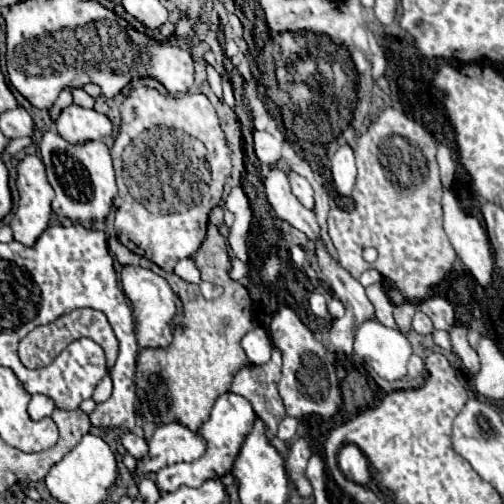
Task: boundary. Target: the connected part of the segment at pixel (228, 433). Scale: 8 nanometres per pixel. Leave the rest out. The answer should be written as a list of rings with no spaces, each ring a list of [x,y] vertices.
[[[231,391],[221,395],[213,407],[217,407],[217,423],[209,421],[201,429],[201,435],[207,437],[207,453],[193,463],[181,463],[181,465],[177,463],[177,465],[171,465],[169,469],[157,471],[155,483],[161,491],[175,491],[181,485],[199,487],[201,483],[205,483],[209,479],[221,479],[225,473],[229,473],[233,469],[233,463],[241,451],[241,443],[247,439],[249,431],[253,429],[255,411],[253,411],[253,405],[245,397],[235,395]]]

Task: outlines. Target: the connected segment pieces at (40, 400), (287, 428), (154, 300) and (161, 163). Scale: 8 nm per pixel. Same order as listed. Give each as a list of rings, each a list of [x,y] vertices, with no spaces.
[[[35,395],[31,397],[31,403],[29,403],[29,413],[53,413],[55,405],[49,397],[45,395]]]
[[[285,417],[279,427],[277,427],[277,437],[281,441],[289,441],[293,435],[295,435],[295,429],[297,429],[297,419],[293,417]]]
[[[125,265],[121,271],[121,285],[131,301],[131,313],[135,321],[135,337],[139,347],[167,347],[171,343],[171,319],[175,315],[175,293],[167,285],[167,281],[159,275],[155,275],[149,269]]]
[[[137,85],[123,99],[121,107],[121,127],[111,149],[113,165],[117,171],[119,195],[115,197],[115,233],[117,239],[133,253],[153,261],[165,271],[173,271],[175,263],[185,257],[193,257],[205,239],[207,217],[215,205],[221,203],[225,177],[215,177],[209,165],[209,151],[205,143],[197,137],[209,139],[209,125],[217,125],[217,139],[223,139],[217,113],[203,93],[185,93],[181,97],[171,97],[159,93],[153,87]]]

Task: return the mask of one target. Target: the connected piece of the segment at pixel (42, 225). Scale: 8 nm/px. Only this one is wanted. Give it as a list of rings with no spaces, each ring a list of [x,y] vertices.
[[[27,155],[25,159],[21,159],[21,163],[17,165],[17,191],[19,191],[19,203],[17,209],[11,217],[9,227],[13,229],[13,237],[15,241],[23,243],[23,245],[33,245],[37,241],[37,237],[47,229],[49,225],[49,217],[51,217],[51,199],[53,199],[53,189],[45,177],[45,167],[41,163],[39,157],[35,155]]]

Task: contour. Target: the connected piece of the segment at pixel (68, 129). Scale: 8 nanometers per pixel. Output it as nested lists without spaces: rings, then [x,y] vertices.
[[[71,103],[55,117],[57,133],[69,143],[83,143],[111,135],[111,121],[95,109],[83,109]]]

